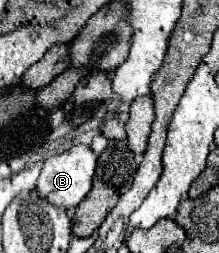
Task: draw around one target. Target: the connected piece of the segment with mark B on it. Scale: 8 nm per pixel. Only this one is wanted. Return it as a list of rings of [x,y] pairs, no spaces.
[[[75,145],[61,155],[49,157],[43,165],[43,171],[41,171],[39,179],[37,179],[39,197],[43,197],[45,201],[49,201],[55,207],[63,207],[63,209],[77,207],[81,203],[81,199],[91,191],[95,161],[97,161],[97,157],[93,155],[93,151],[87,145]]]

